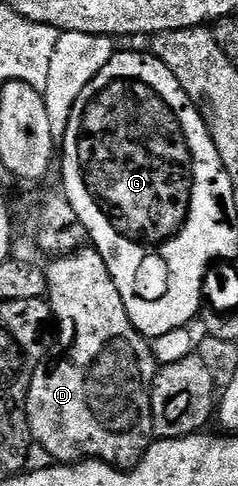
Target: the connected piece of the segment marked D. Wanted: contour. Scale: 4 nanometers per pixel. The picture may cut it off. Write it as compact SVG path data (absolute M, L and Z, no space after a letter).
M80 249L71 252L70 255L61 255L50 260L51 264L46 264L47 294L46 302L49 304L54 322L59 322L59 348L55 351L55 356L48 358L39 364L33 373L29 393L27 394L27 424L31 430L31 438L39 443L42 448L52 455L54 462L59 465L69 463L81 463L89 459L98 459L100 463L107 463L111 467L120 469L130 469L143 460L143 454L151 448L155 426L151 416L151 382L155 380L157 364L155 354L151 351L148 340L143 338L143 334L129 321L129 313L125 309L125 301L121 301L121 293L117 293L117 285L113 285L113 277L105 265L105 261L93 249Z

